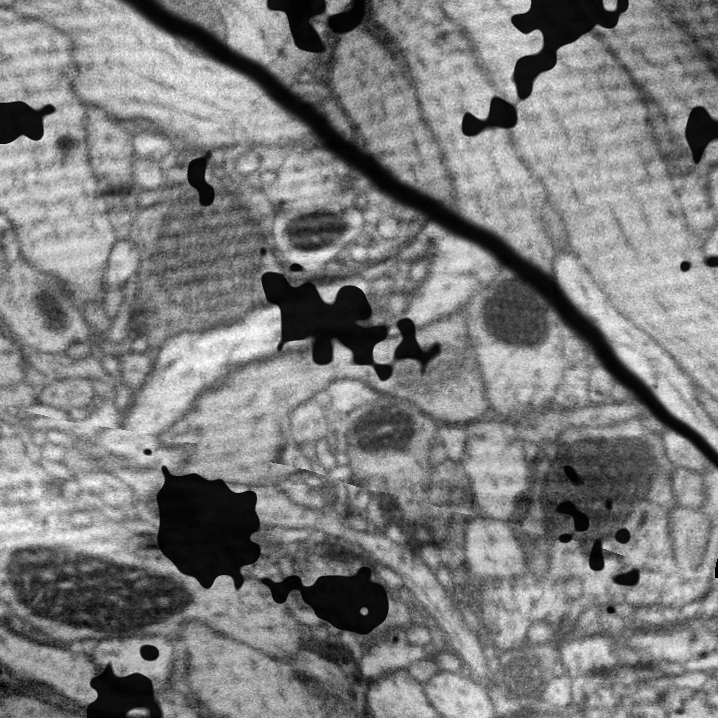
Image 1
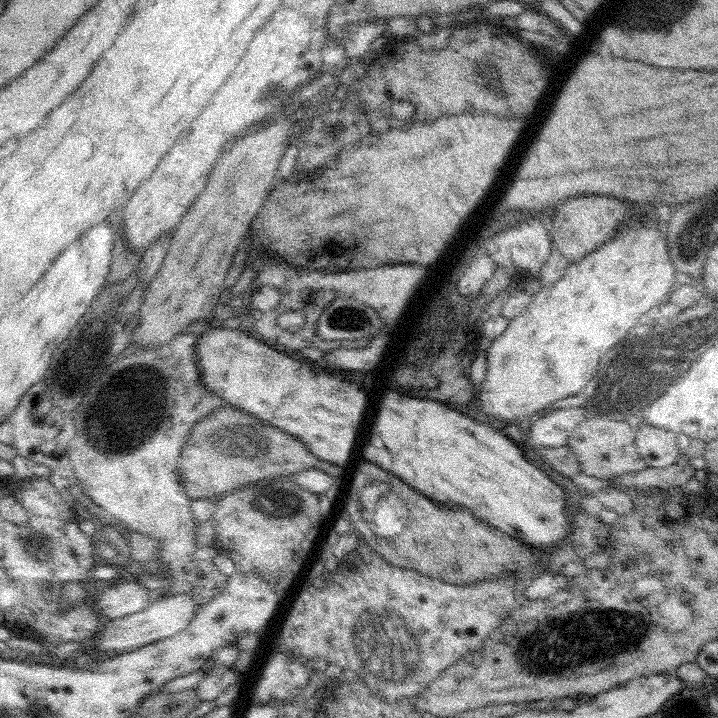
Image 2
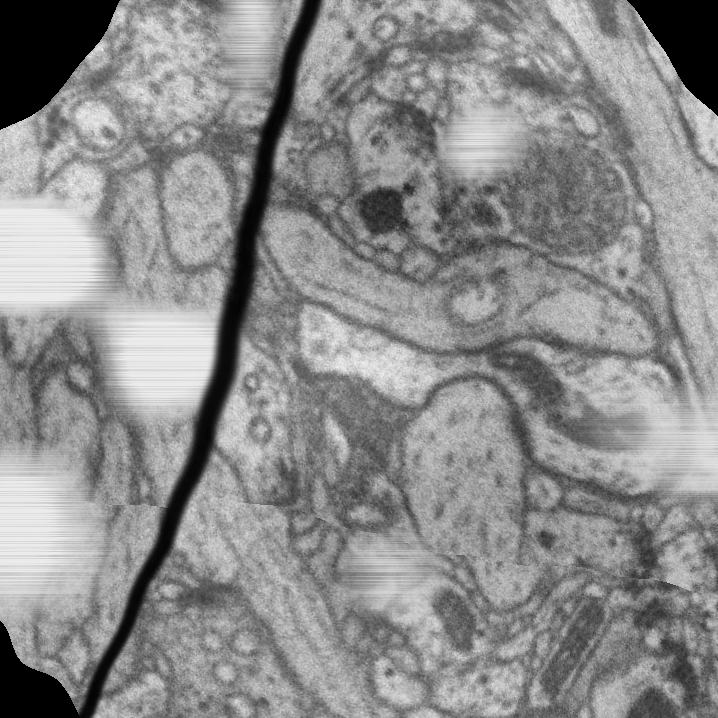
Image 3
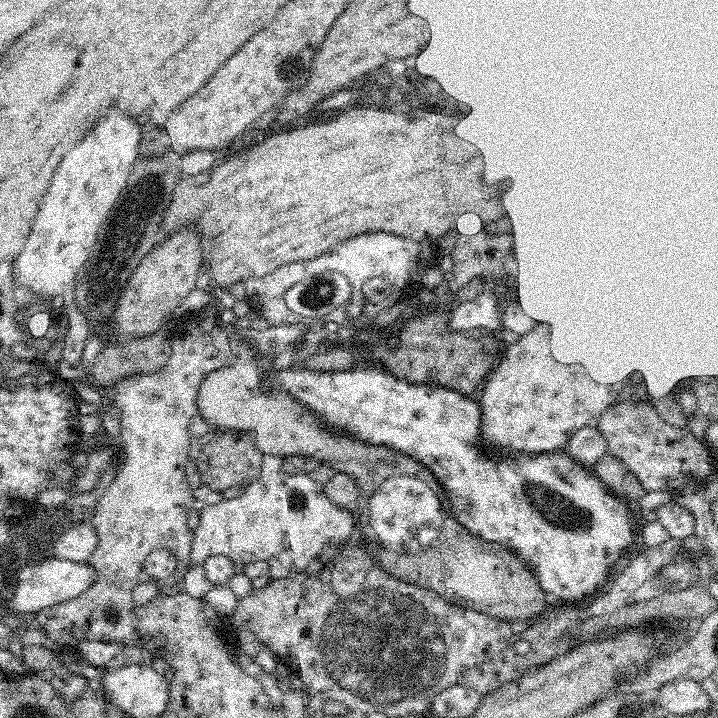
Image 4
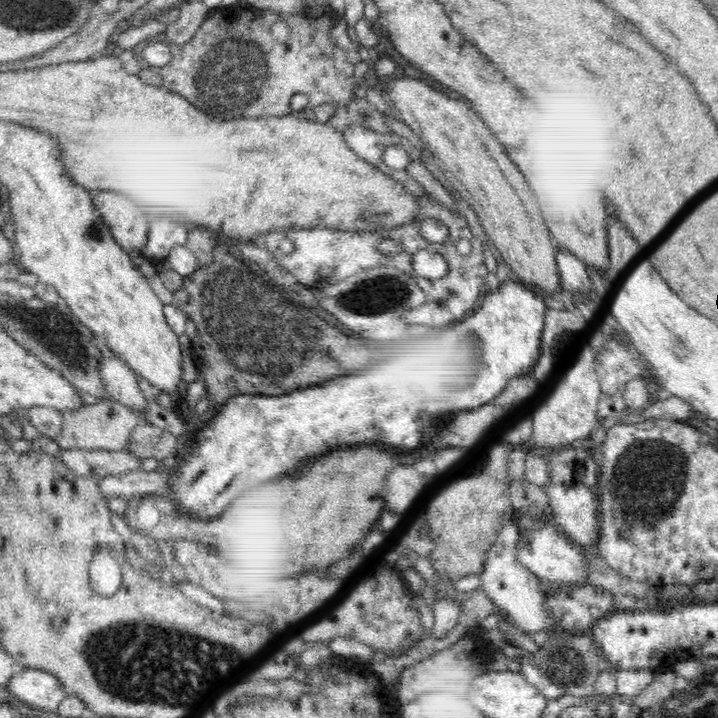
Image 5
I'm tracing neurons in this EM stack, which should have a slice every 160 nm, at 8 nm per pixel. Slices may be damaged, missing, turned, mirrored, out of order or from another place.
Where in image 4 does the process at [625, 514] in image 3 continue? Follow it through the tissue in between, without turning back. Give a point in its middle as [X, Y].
[612, 472]

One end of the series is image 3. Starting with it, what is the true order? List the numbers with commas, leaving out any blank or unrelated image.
3, 4, 2, 5, 1

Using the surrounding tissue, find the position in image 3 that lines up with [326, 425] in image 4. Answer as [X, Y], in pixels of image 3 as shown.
[344, 289]

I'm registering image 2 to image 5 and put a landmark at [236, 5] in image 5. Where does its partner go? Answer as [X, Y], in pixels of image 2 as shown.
[485, 3]

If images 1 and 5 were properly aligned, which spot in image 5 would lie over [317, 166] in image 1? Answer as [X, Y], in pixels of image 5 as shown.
[345, 232]

